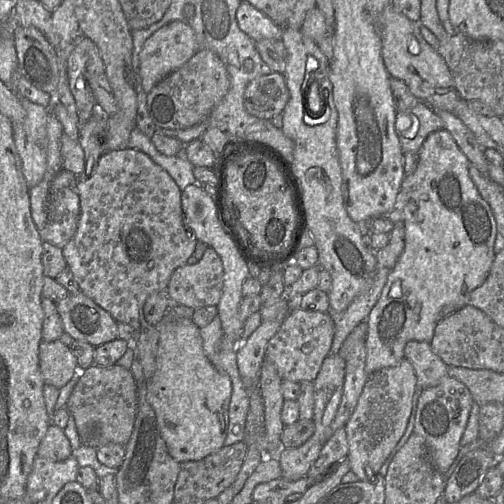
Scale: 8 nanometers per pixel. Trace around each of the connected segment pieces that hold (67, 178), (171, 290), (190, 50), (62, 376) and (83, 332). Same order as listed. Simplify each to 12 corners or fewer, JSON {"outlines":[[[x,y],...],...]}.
{"outlines":[[[63,169],[49,187],[42,241],[62,248],[76,232],[77,178]],[[208,247],[196,264],[171,275],[172,304],[214,305],[223,289],[223,263]],[[172,21],[139,54],[145,93],[199,50],[194,30]],[[42,340],[38,358],[44,383],[58,389],[77,360],[60,340]],[[80,291],[56,308],[64,332],[97,347],[116,320]]]}

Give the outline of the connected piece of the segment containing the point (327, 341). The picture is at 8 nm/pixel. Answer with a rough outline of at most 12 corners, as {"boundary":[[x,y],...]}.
{"boundary":[[294,307],[265,358],[314,381],[335,332],[329,312]]}

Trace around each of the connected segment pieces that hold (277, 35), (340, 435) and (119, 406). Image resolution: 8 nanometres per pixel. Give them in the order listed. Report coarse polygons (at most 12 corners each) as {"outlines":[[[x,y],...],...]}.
{"outlines":[[[248,2],[236,11],[254,42],[281,39],[283,28]],[[346,430],[334,431],[306,477],[322,481],[347,458]],[[92,364],[66,403],[86,449],[126,445],[137,413],[129,369]]]}

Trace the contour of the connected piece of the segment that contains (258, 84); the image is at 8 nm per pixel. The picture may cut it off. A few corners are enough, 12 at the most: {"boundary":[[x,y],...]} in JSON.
{"boundary":[[283,73],[254,78],[244,107],[260,119],[282,114],[289,101]]}

